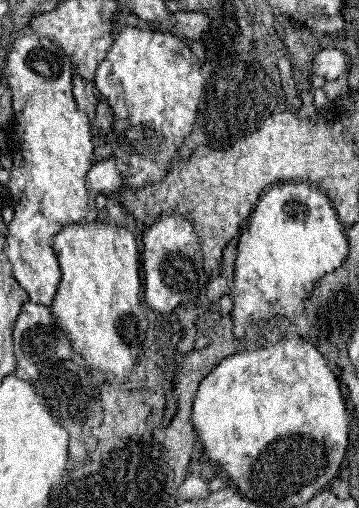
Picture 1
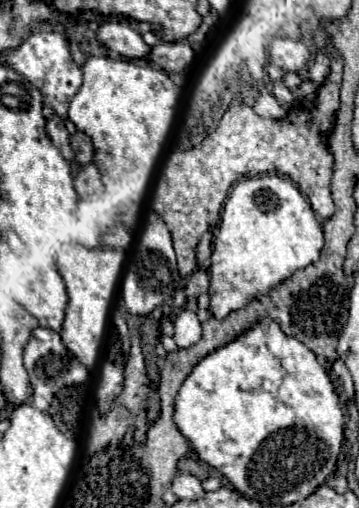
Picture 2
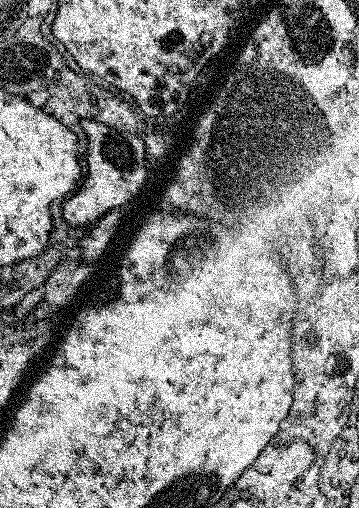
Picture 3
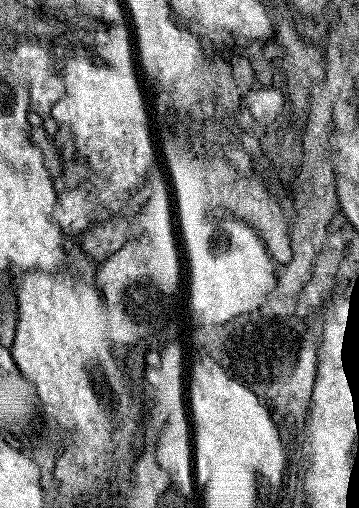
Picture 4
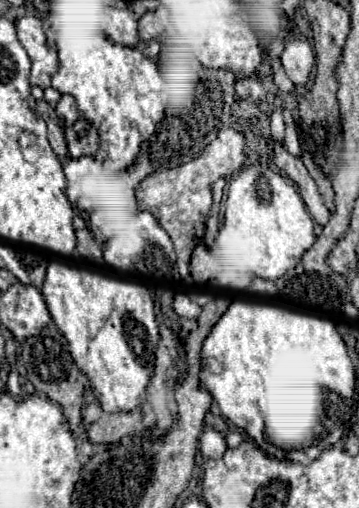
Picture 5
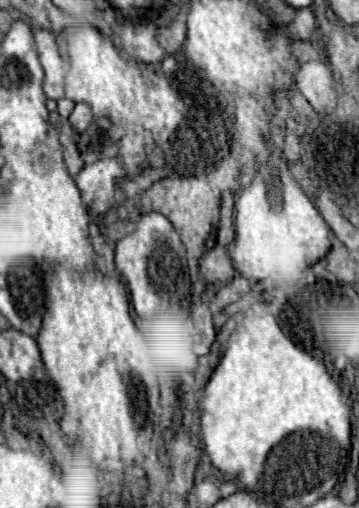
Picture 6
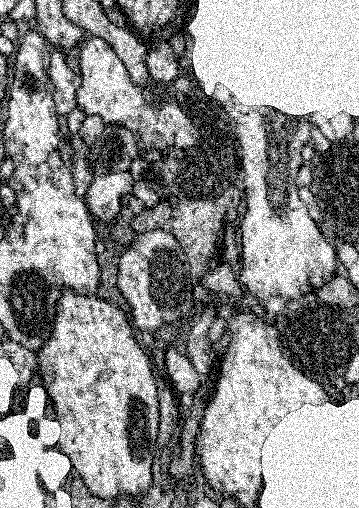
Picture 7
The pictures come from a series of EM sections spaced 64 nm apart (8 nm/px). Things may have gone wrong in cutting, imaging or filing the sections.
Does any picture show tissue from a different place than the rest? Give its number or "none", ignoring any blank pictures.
3

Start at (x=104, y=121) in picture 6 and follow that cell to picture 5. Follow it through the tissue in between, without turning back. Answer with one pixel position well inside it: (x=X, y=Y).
(x=83, y=139)

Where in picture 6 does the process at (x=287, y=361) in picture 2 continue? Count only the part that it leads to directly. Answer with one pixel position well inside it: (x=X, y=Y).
(x=266, y=390)

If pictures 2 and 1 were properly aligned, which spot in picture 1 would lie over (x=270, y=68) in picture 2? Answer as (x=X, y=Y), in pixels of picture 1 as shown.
(x=314, y=77)

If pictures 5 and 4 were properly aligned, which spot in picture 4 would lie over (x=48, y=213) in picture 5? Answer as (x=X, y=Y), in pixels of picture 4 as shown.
(x=39, y=238)

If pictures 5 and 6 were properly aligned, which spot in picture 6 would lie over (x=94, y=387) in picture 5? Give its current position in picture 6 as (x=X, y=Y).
(x=87, y=432)

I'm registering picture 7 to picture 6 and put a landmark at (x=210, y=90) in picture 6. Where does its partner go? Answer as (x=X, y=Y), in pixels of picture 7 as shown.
(x=221, y=110)

